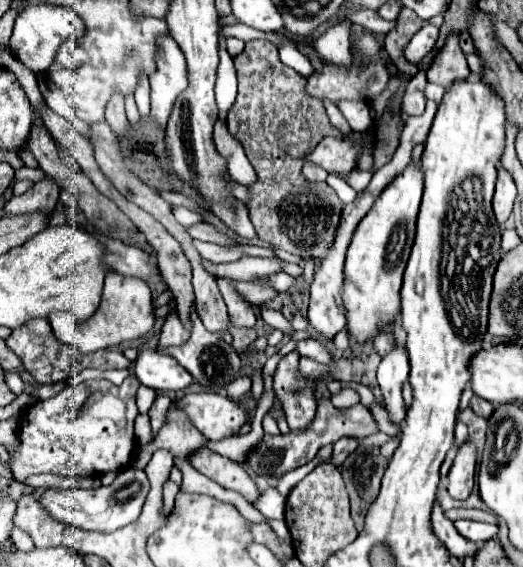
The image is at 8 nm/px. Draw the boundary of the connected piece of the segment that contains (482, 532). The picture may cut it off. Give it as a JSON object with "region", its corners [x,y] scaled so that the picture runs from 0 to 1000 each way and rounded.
{"region":[[[872,917],[868,921],[872,935],[902,952],[902,956],[924,958],[933,952],[933,949],[945,949],[952,942],[952,928],[948,924],[929,924],[929,921],[906,921],[906,917]]]}

